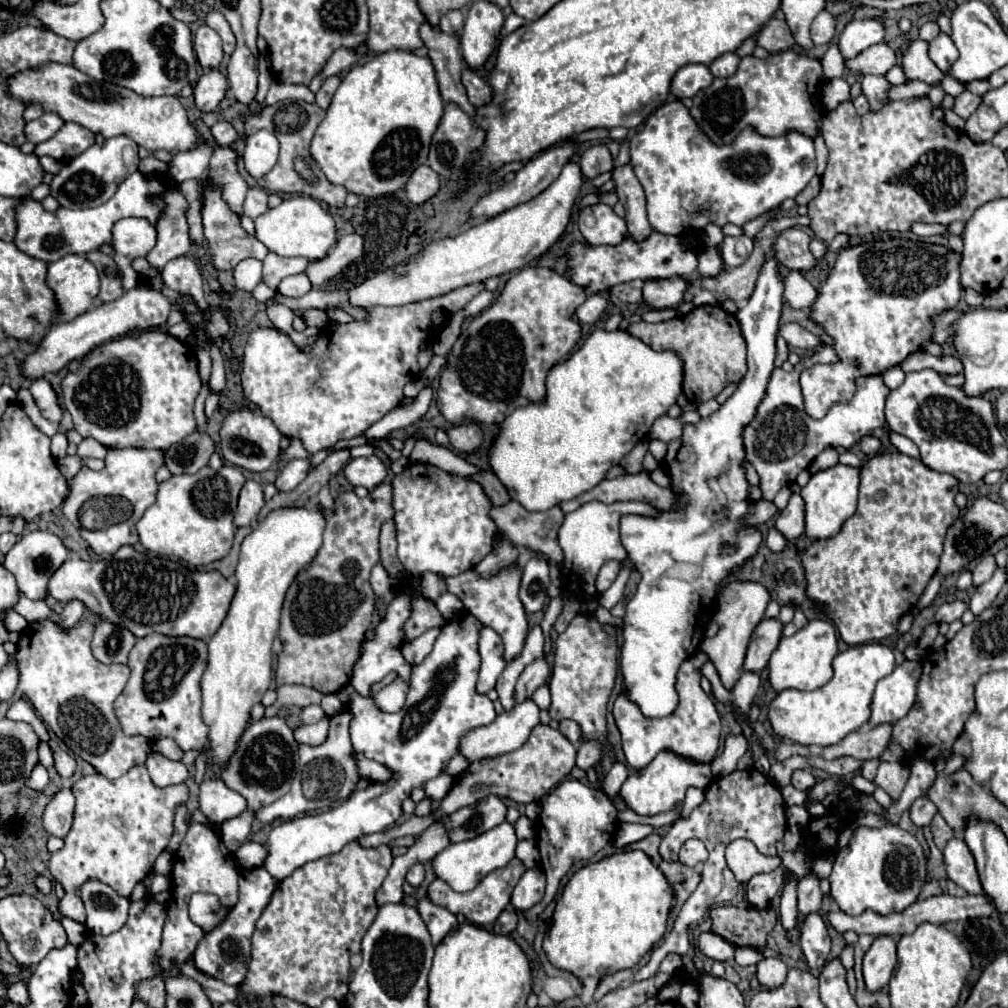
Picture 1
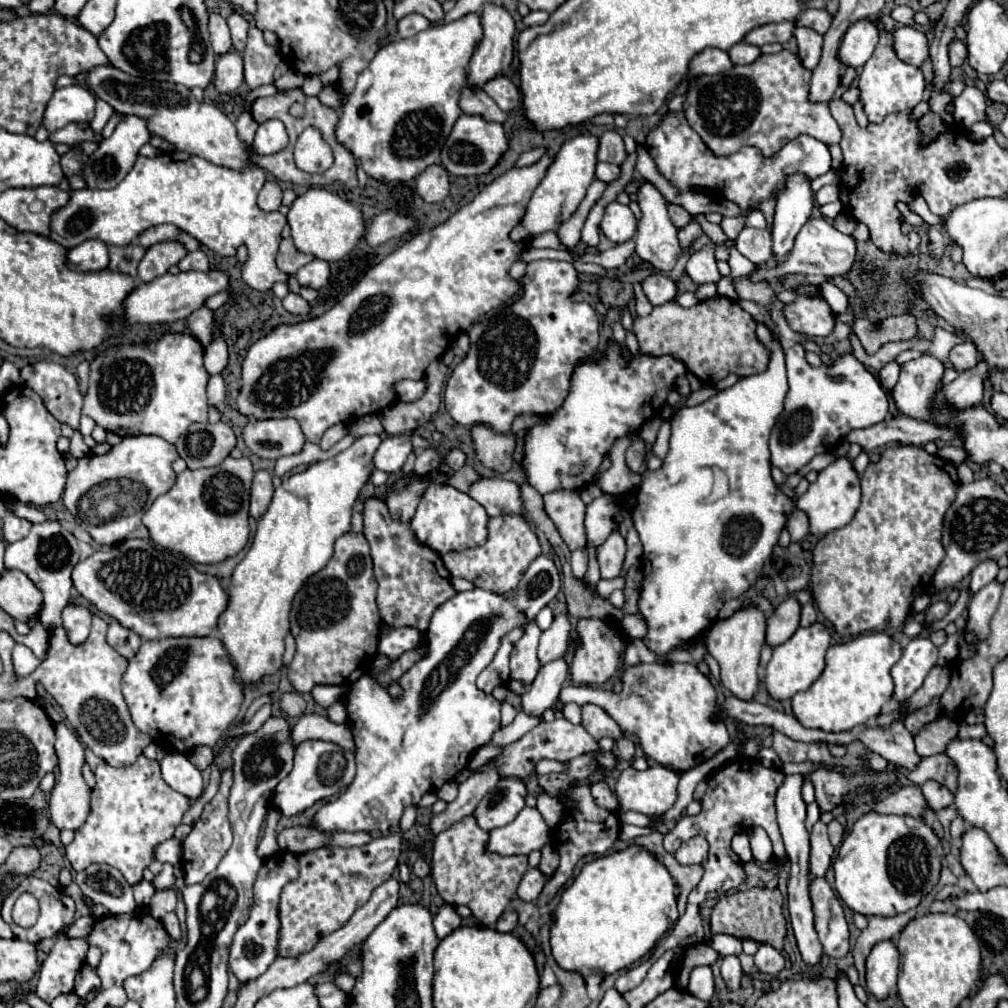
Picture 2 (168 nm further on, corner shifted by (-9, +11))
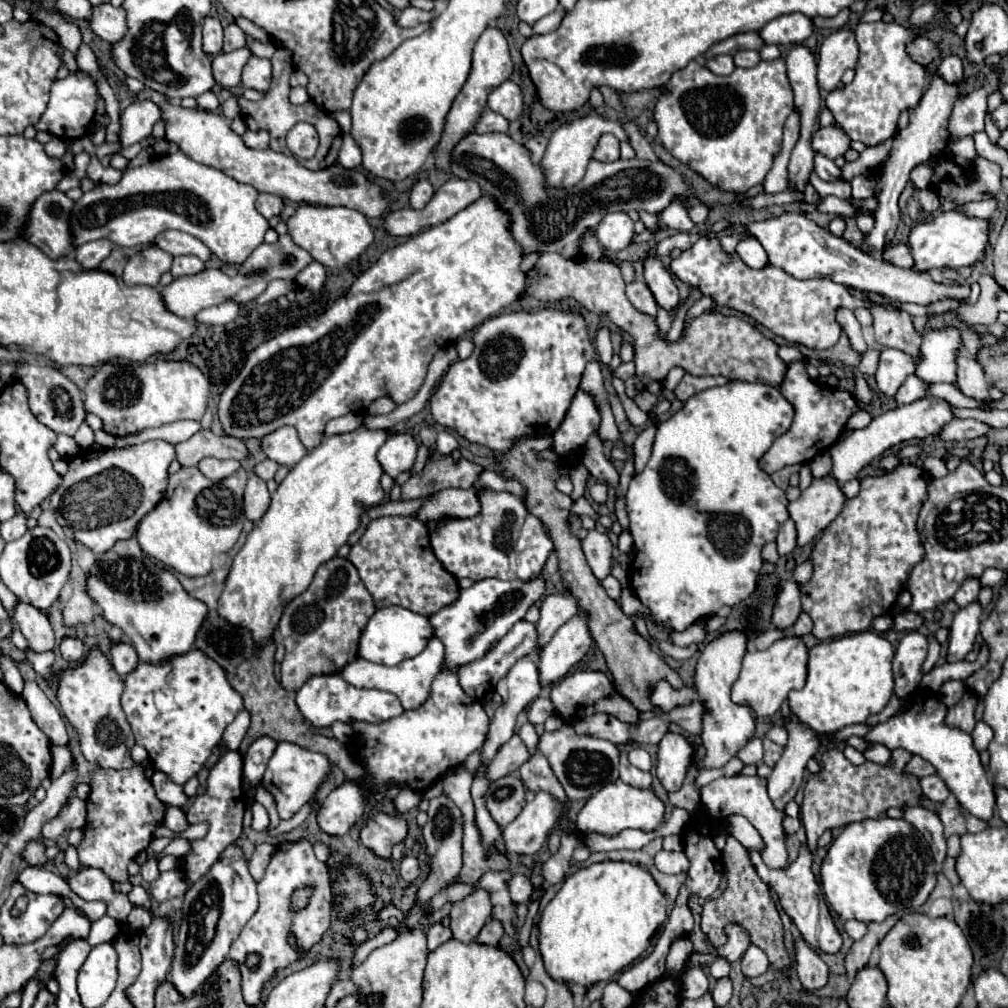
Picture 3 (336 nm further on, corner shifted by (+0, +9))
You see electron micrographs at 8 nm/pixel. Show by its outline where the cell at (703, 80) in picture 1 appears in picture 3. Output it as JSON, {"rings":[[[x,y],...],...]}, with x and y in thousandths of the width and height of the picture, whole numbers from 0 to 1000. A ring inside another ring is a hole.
{"rings":[[[712,55],[712,57],[706,57],[706,59],[698,61],[698,64],[700,64],[706,72],[710,72],[710,74],[724,74],[724,72],[730,68],[728,59],[726,59],[724,55]]]}

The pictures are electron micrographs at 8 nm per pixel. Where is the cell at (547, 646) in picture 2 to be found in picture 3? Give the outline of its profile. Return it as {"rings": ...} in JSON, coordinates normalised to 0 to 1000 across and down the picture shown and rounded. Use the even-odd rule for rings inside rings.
{"rings":[[[562,584],[560,588],[544,590],[536,600],[536,616],[532,620],[536,642],[540,642],[552,628],[552,624],[558,622],[571,608],[573,608],[573,596],[565,588],[565,584]]]}

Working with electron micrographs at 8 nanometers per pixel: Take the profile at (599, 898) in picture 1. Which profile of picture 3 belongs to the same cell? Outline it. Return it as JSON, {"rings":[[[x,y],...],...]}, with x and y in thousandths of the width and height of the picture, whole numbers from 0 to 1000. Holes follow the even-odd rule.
{"rings":[[[599,854],[589,856],[581,862],[571,864],[569,868],[562,870],[558,882],[552,890],[542,898],[538,912],[534,916],[536,924],[536,945],[540,951],[542,965],[550,969],[550,973],[573,975],[585,979],[593,973],[605,973],[611,965],[619,959],[629,955],[645,938],[645,930],[661,912],[661,892],[653,882],[651,874],[629,856],[615,856],[615,854]]]}

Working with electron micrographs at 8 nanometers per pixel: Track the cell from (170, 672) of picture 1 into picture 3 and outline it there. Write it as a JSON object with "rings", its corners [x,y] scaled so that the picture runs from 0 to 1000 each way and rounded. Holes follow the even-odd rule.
{"rings":[[[190,644],[183,650],[169,654],[163,660],[149,660],[139,656],[137,662],[123,672],[121,703],[133,725],[135,737],[147,745],[153,763],[161,765],[165,771],[169,771],[169,775],[183,779],[188,771],[196,769],[210,743],[218,737],[222,723],[232,715],[238,705],[242,705],[242,697],[240,691],[228,682],[222,664],[200,646]]]}

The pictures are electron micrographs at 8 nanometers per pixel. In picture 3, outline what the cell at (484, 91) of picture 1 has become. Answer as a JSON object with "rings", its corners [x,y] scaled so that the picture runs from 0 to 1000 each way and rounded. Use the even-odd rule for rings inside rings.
{"rings":[[[500,80],[484,94],[484,106],[500,114],[504,120],[512,120],[518,114],[518,106],[520,106],[518,88],[510,80]]]}

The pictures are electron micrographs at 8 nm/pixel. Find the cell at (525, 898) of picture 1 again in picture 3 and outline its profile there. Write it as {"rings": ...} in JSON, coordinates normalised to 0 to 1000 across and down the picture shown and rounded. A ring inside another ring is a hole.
{"rings":[[[510,868],[506,872],[504,882],[506,882],[508,894],[514,898],[514,896],[520,896],[520,894],[524,894],[528,890],[530,880],[528,880],[528,876],[526,876],[526,872],[522,868]]]}

